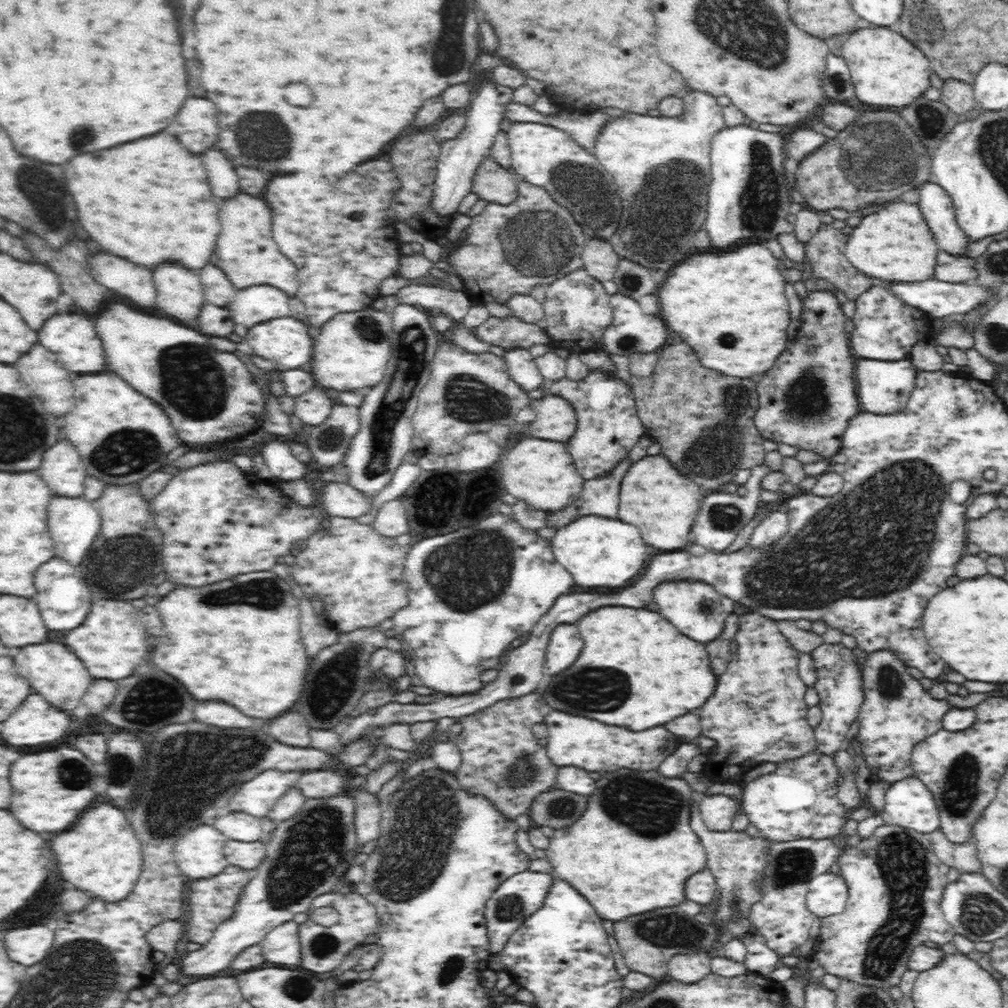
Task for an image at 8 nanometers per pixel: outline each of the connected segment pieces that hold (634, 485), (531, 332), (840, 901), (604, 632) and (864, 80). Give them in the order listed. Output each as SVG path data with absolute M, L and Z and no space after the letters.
M648 455L632 463L621 481L617 520L634 524L644 544L660 550L680 550L690 539L690 528L699 514L706 490L688 480L660 455Z
M511 315L508 318L490 316L484 323L470 332L488 344L500 346L505 351L529 350L533 346L550 345L551 338L540 324L524 322Z
M824 873L809 882L806 907L812 915L825 919L844 912L848 891L840 875Z
M602 608L582 618L576 628L584 640L578 658L570 668L551 676L550 682L539 692L543 702L553 710L591 718L611 727L624 727L628 732L637 734L665 725L700 708L714 694L717 678L703 644L694 642L674 626L670 628L666 618L656 612L634 612L634 608Z
M866 26L842 41L842 58L850 71L856 98L866 106L906 110L930 88L930 61L912 42L893 28Z

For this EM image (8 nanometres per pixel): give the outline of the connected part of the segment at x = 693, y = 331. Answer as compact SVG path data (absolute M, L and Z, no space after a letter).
M744 243L742 246L736 248L736 250L732 250L732 252L722 252L722 256L714 256L714 254L690 256L690 260L682 262L678 268L671 268L670 276L660 284L656 295L661 310L659 316L666 323L668 329L676 332L682 338L682 342L692 348L702 366L712 368L712 370L718 370L718 372L722 372L726 376L734 376L736 379L756 380L774 366L776 358L784 352L784 348L787 346L788 332L786 330L788 330L788 324L790 324L790 310L788 309L788 299L786 299L784 288L786 288L786 279L782 277L780 268L778 270L778 259L774 257L774 254L763 244Z

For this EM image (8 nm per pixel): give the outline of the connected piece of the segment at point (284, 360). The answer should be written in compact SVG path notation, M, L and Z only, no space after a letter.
M291 316L257 324L256 327L247 330L244 339L252 346L255 358L274 363L280 371L300 369L304 364L311 362L313 357L314 341L309 333L308 325Z

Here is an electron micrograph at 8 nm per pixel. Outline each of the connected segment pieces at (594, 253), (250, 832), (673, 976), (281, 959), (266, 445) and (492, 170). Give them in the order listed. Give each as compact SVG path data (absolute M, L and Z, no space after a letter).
M587 240L579 260L581 267L601 283L613 280L619 263L618 254L607 240Z
M232 812L228 816L214 818L214 828L219 830L228 839L240 842L254 842L263 840L263 824L261 818L246 816L246 813Z
M711 955L674 956L667 967L667 980L696 984L711 974Z
M292 920L268 933L258 945L264 954L264 960L280 968L298 966L301 958L298 928L299 924Z
M268 439L263 442L261 454L274 480L294 482L306 476L306 466L292 455L288 442Z
M490 156L477 168L471 189L480 199L487 200L489 203L509 205L516 202L518 198L518 180L512 170L504 169Z

